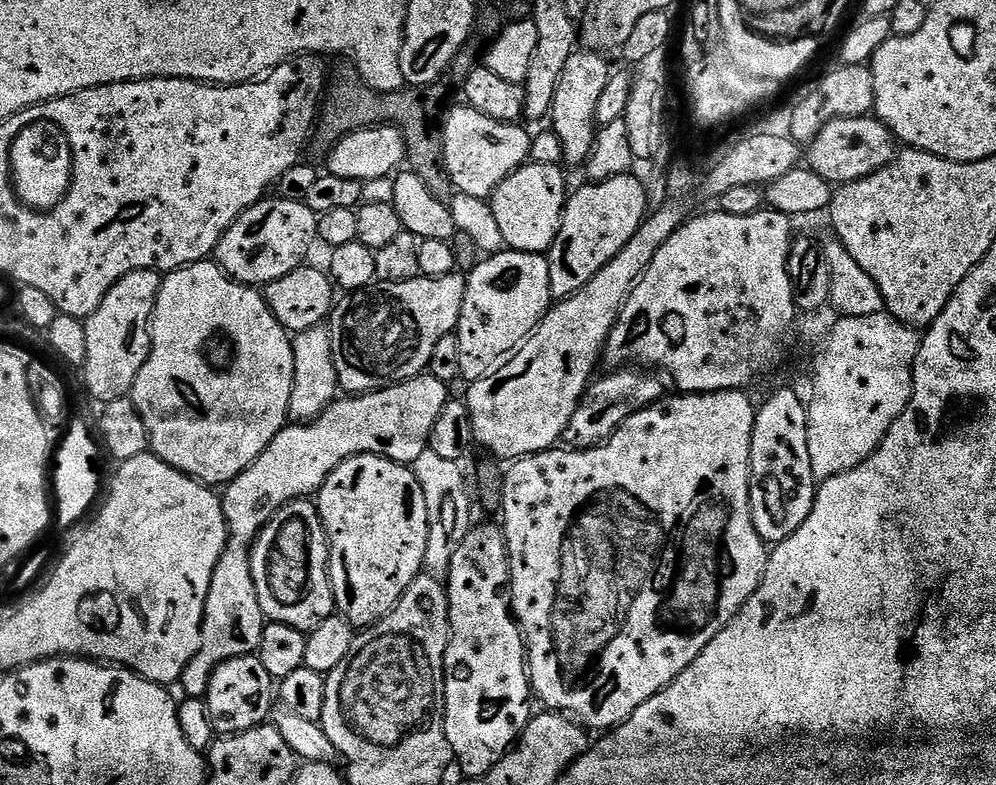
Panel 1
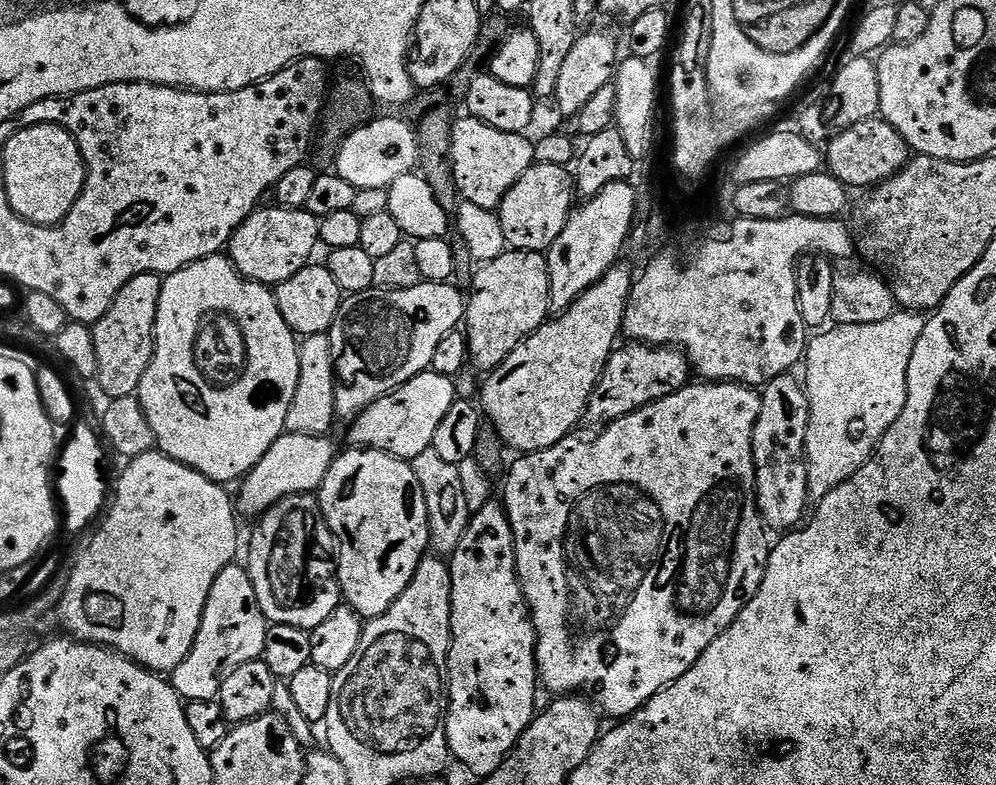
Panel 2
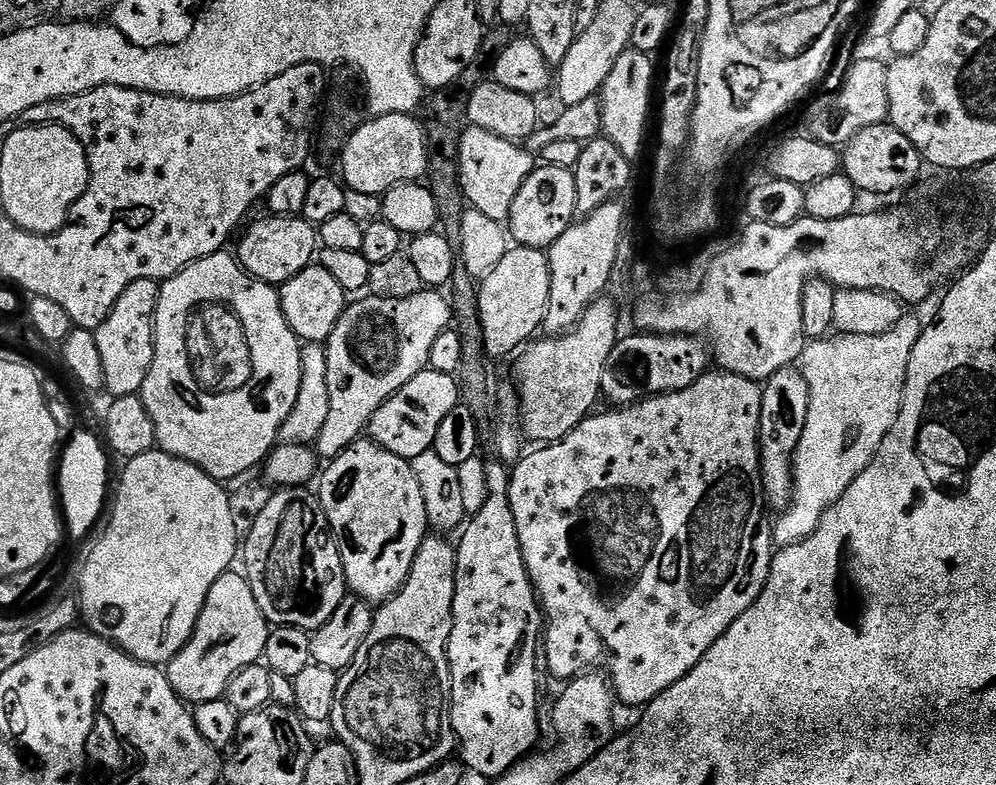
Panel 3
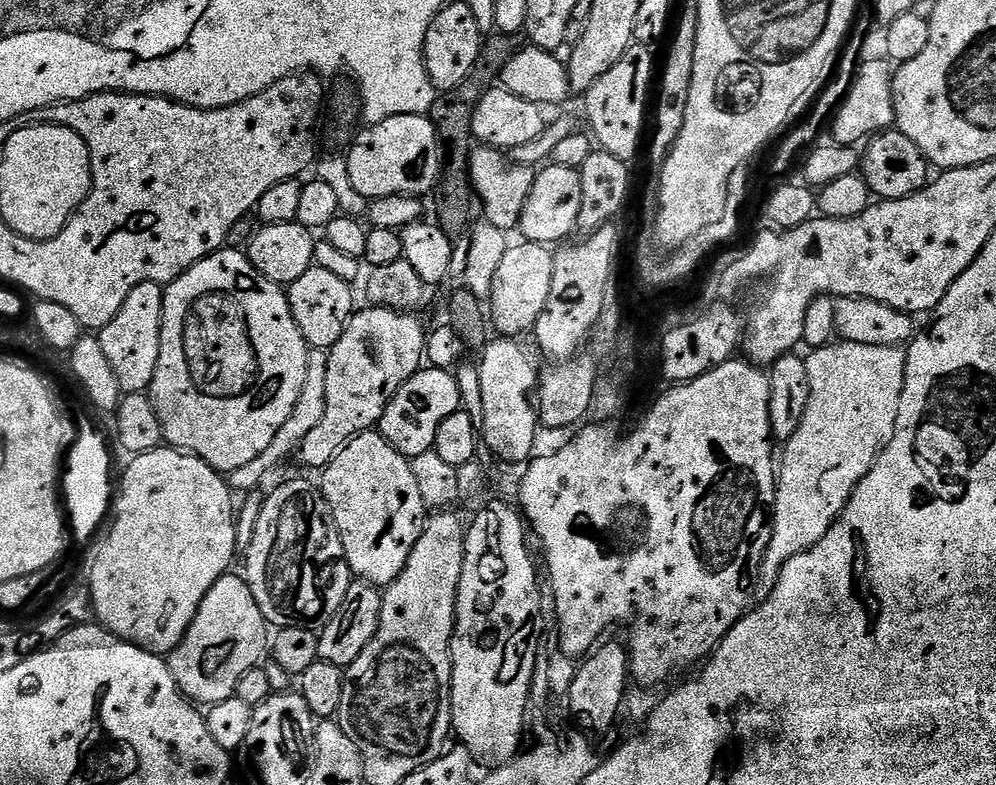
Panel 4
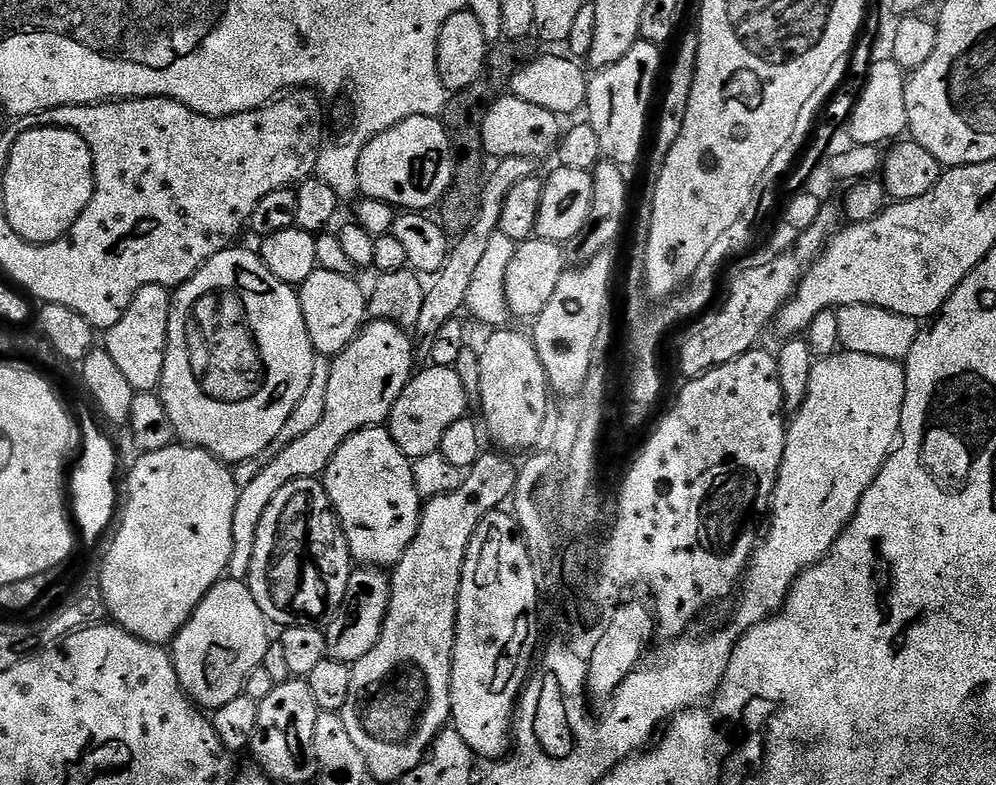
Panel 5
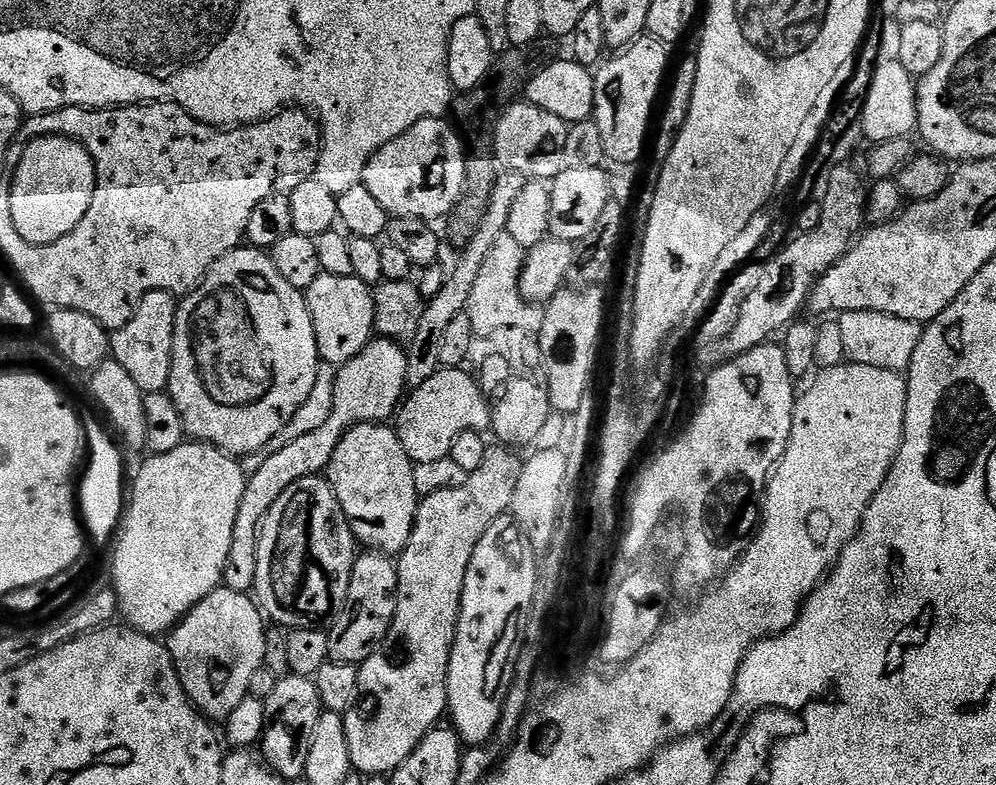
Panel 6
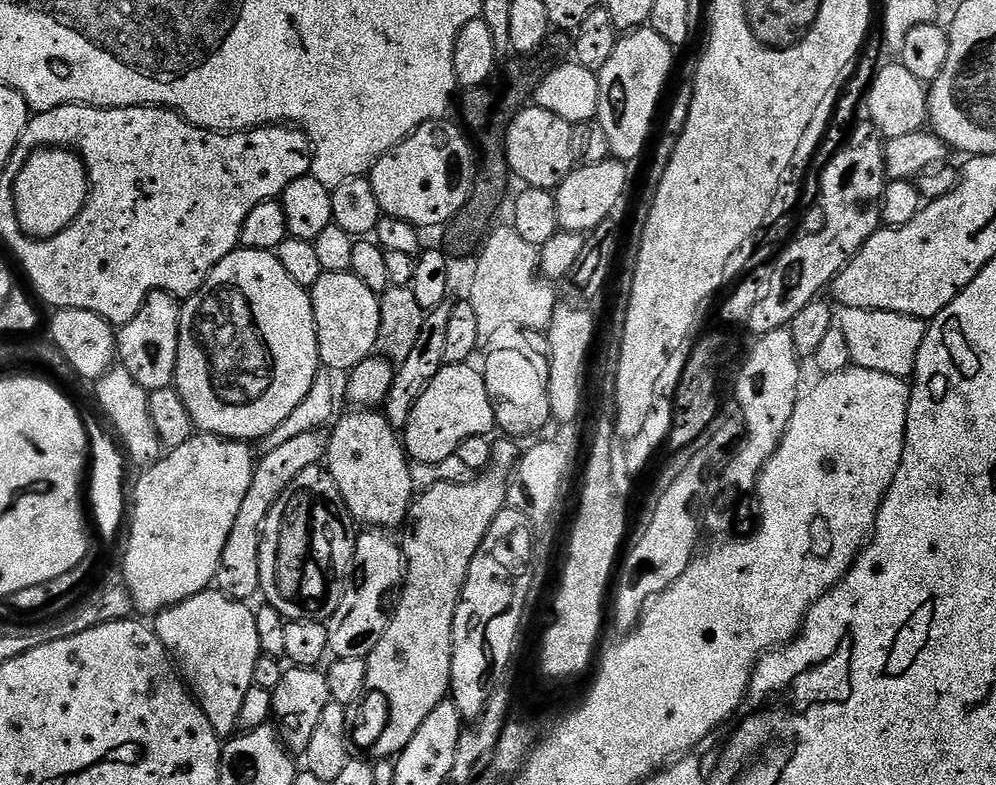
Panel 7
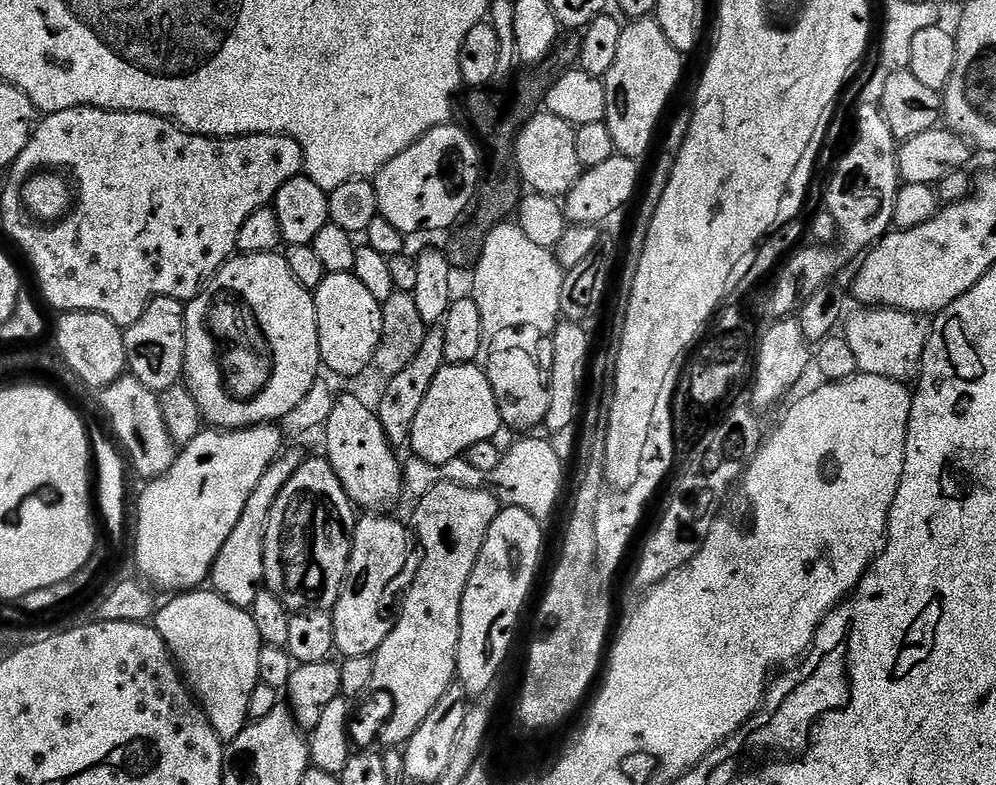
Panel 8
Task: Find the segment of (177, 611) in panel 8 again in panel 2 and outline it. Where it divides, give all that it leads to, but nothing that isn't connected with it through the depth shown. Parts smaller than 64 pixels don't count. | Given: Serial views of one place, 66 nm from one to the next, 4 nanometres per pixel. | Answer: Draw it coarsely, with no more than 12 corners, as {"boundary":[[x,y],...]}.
{"boundary":[[247,567],[210,590],[198,638],[170,673],[181,700],[216,700],[264,655],[270,621]]}

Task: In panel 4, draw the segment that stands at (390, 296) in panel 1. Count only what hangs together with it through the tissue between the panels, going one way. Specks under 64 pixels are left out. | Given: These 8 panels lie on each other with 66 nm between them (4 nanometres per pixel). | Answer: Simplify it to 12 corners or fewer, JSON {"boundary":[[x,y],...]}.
{"boundary":[[375,306],[328,352],[326,414],[298,460],[327,468],[420,371],[426,327]]}

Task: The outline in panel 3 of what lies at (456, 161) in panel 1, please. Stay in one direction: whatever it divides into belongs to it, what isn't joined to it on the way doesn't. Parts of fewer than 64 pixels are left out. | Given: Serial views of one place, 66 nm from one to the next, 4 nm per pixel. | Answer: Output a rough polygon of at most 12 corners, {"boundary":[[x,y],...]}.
{"boundary":[[465,127],[459,191],[507,221],[537,157],[517,141]]}

